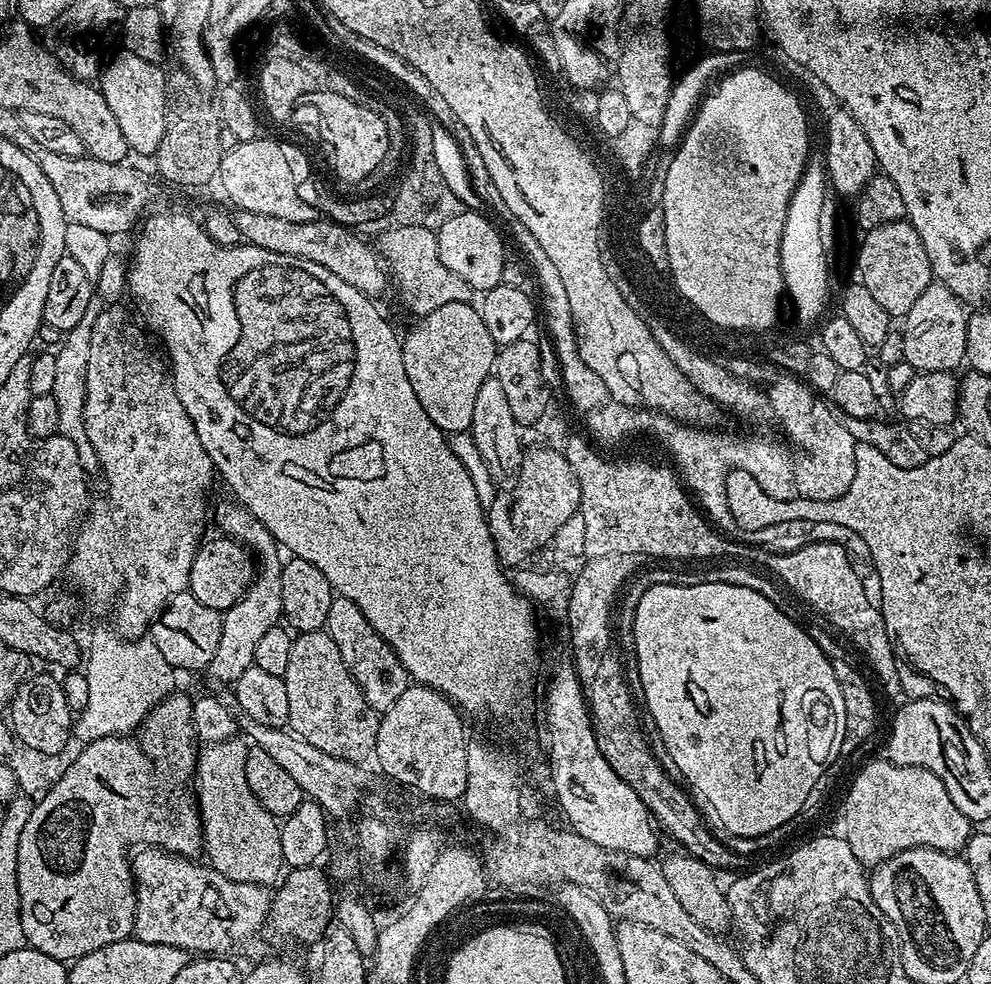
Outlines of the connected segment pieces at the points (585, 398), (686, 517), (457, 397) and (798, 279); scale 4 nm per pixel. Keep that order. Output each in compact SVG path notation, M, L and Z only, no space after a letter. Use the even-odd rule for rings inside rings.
M344 32L342 38L344 38L343 43L349 51L358 55L361 60L371 65L373 69L379 70L384 76L391 78L401 89L411 93L427 109L431 119L437 125L444 127L457 140L457 144L464 155L465 164L468 167L469 178L472 180L476 193L481 196L489 209L492 207L508 223L508 228L512 231L512 236L516 239L517 246L528 255L528 260L532 263L533 270L536 271L536 280L540 283L540 300L538 296L538 304L542 309L542 324L544 320L545 326L548 327L548 336L552 339L552 348L556 351L557 362L560 363L560 380L564 383L564 392L568 395L569 402L578 411L585 412L585 414L591 414L607 405L610 397L606 390L606 382L602 382L602 378L598 378L598 374L594 374L594 370L590 370L590 366L586 366L580 357L578 342L576 341L576 327L570 314L570 298L566 294L566 286L562 282L561 276L558 275L554 262L550 262L546 250L542 250L542 246L538 246L534 234L530 234L530 230L526 230L526 226L522 226L522 222L518 222L518 218L514 218L510 214L506 202L502 202L502 194L498 194L498 186L494 186L494 178L490 178L490 170L486 170L486 161L482 158L480 151L478 151L478 146L474 142L474 137L470 134L470 130L466 130L466 125L458 122L458 114L454 114L454 110L450 110L450 106L443 100L442 94L438 94L438 90L434 90L434 86L430 86L430 82L426 82L424 75L414 66L410 66L406 61L400 60L398 54L394 54L390 50L386 50L382 46L378 46L374 42L370 42L353 32Z
M572 432L558 448L564 453L567 462L577 472L581 486L580 515L585 522L583 555L591 558L606 554L634 554L641 558L657 556L660 562L708 562L714 558L731 558L744 562L749 558L750 548L747 543L731 544L705 517L687 491L678 492L681 478L671 467L659 468L648 460L607 460L594 447L587 435Z
M450 302L417 319L415 323L408 337L405 335L402 340L402 362L406 366L406 378L410 378L410 386L414 386L414 394L418 394L422 410L430 414L430 422L434 422L434 426L446 434L469 431L474 422L474 402L478 399L478 390L482 390L482 382L493 375L498 346L494 338L490 338L486 322L482 322L479 311L471 303Z
M811 153L804 165L802 178L791 196L779 248L785 293L793 315L804 326L821 321L828 296L828 250L834 246L834 212L828 202L830 185L823 155Z

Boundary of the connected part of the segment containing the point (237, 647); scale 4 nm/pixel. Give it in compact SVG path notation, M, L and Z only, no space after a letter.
M239 502L232 504L215 505L214 520L220 523L221 533L227 534L231 539L240 541L254 553L258 561L258 571L253 579L248 593L234 606L230 606L223 613L220 626L220 641L214 650L214 658L207 666L207 675L210 674L220 684L235 685L242 678L244 671L254 665L254 646L266 635L266 630L277 627L281 623L284 611L282 610L282 552L276 539L250 514L250 510Z

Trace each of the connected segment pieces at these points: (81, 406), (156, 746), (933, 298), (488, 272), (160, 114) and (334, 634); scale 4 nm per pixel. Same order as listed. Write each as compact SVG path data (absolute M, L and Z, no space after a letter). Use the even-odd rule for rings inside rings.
M85 312L82 322L74 326L74 330L65 333L62 345L56 352L57 375L54 381L52 396L58 402L59 430L58 434L73 442L78 450L79 461L87 475L99 473L99 460L93 443L85 428L85 400L86 400L86 371L90 362L91 335L94 332L94 323L98 316L92 316L92 312Z
M173 694L167 696L161 704L149 711L148 717L138 729L138 735L104 736L100 740L85 743L84 749L71 761L67 761L62 778L54 782L54 786L44 797L35 801L30 818L26 821L18 838L18 862L16 877L18 878L18 898L20 899L20 917L27 947L38 950L42 954L50 954L50 958L74 962L86 954L94 954L94 950L102 950L102 946L110 946L112 942L122 942L133 935L136 926L136 883L132 881L130 849L133 846L151 846L163 848L165 852L175 852L177 856L189 858L199 857L204 848L204 826L201 809L198 807L198 796L188 783L193 783L194 773L198 768L198 752L192 749L194 731L192 727L193 697Z
M933 282L926 286L914 306L910 306L910 310L902 317L905 362L914 366L920 374L956 370L959 364L965 363L968 318L964 301L957 298L945 284Z
M465 210L456 216L451 216L440 228L435 229L438 242L438 254L442 263L458 278L471 286L477 293L489 292L505 279L504 276L504 240L500 232L484 217L483 211Z
M121 51L112 61L103 65L98 77L98 87L106 98L106 106L110 106L114 118L118 118L118 126L122 129L133 153L151 157L162 142L162 134L166 130L166 90L164 89L165 69L160 64L146 62L146 58L138 58L138 54Z
M333 595L330 614L326 614L324 628L330 634L330 638L334 638L334 643L338 645L338 651L342 654L342 662L346 662L354 682L358 682L366 702L370 702L372 709L382 714L387 708L394 706L402 690L408 688L410 677L398 654L394 654L394 650L385 642L382 634L378 634L378 630L374 630L374 626L366 622L366 614L362 614L362 610L358 610L358 606L350 602L350 598Z

